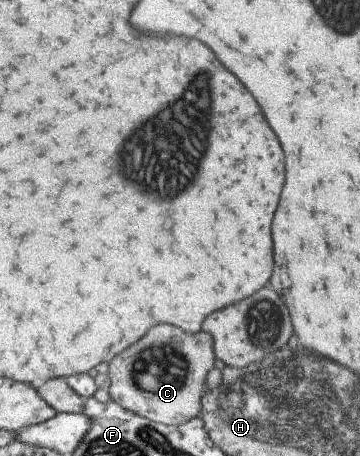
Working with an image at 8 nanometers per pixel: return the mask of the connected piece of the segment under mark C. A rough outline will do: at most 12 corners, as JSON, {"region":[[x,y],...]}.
{"region":[[158,324],[109,362],[111,400],[157,424],[199,416],[211,334]]}

